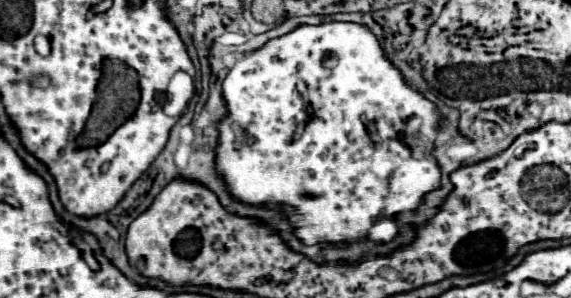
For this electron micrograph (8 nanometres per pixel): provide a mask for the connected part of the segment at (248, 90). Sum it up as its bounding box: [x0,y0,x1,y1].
[214,21,442,245]

